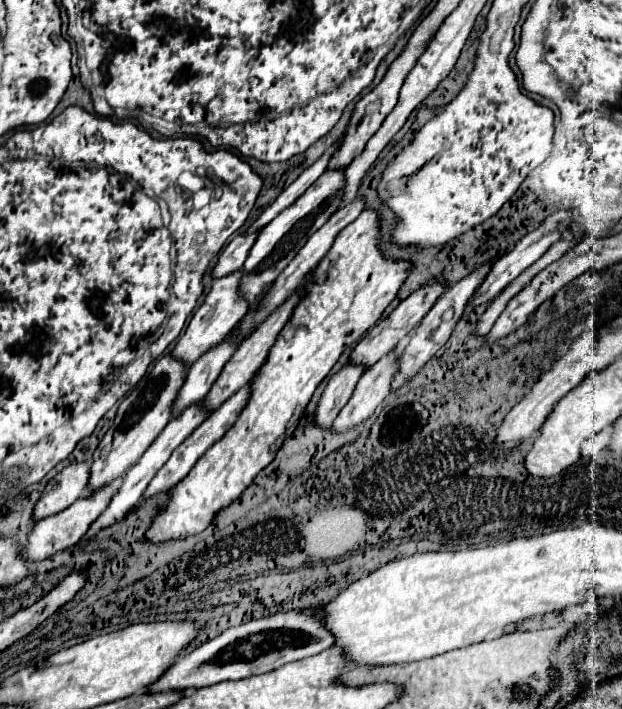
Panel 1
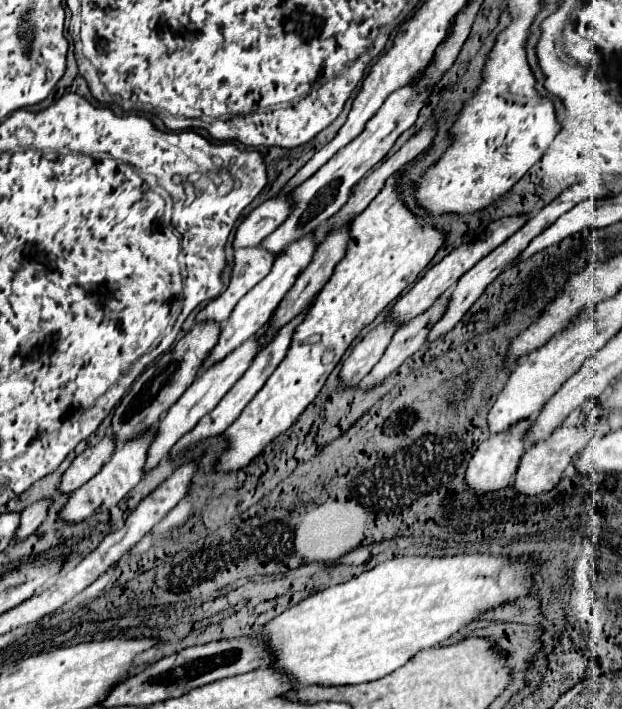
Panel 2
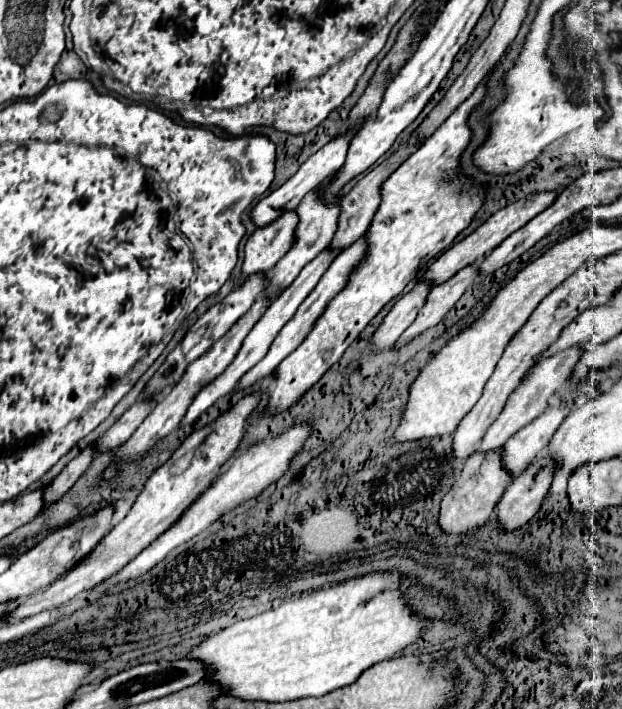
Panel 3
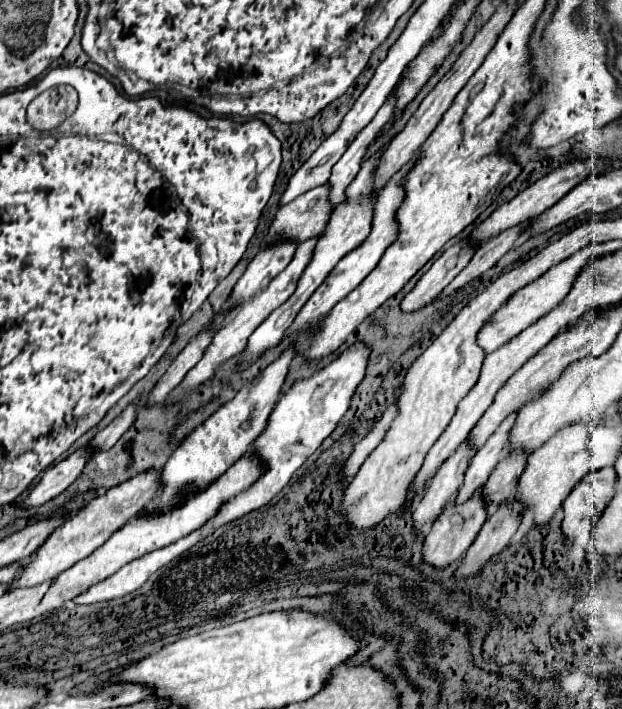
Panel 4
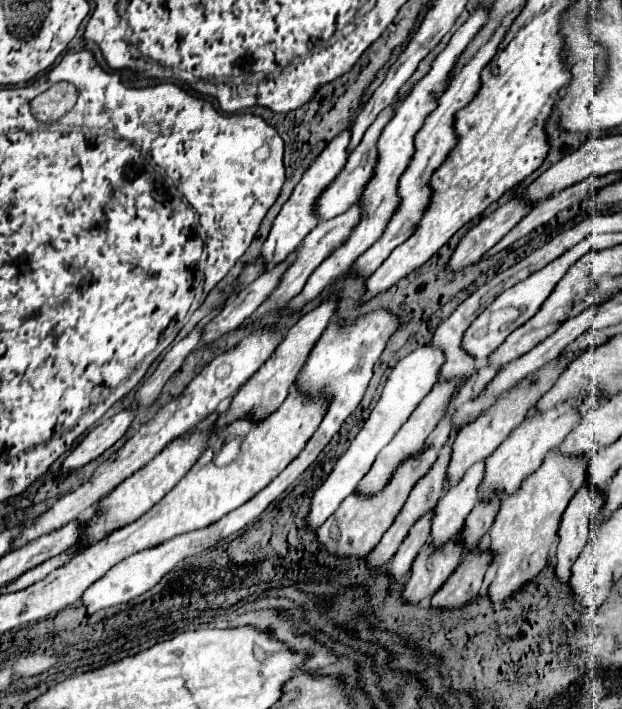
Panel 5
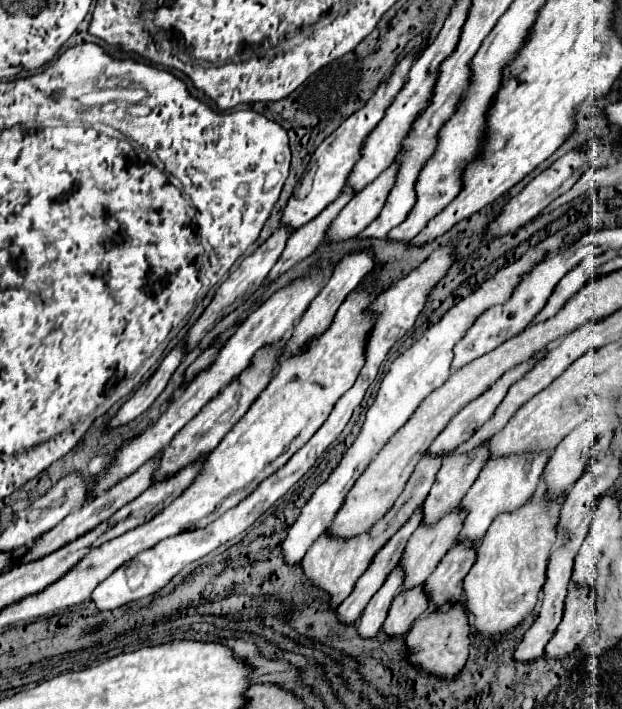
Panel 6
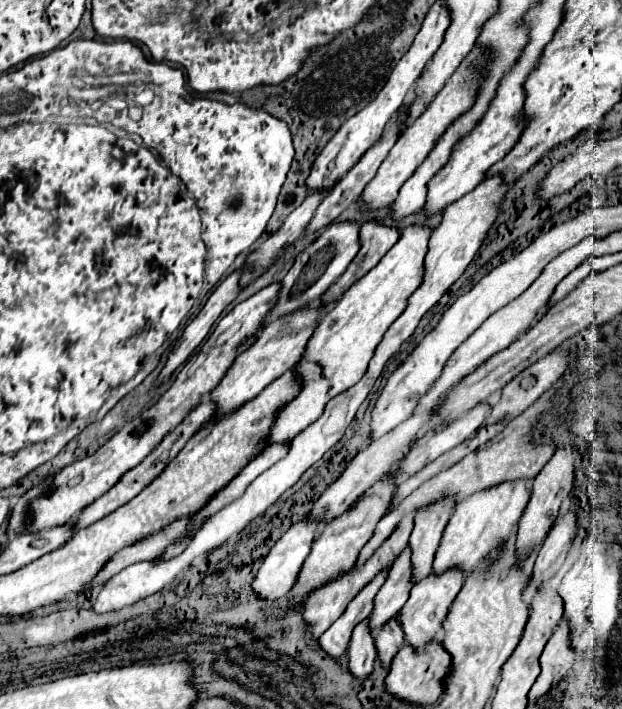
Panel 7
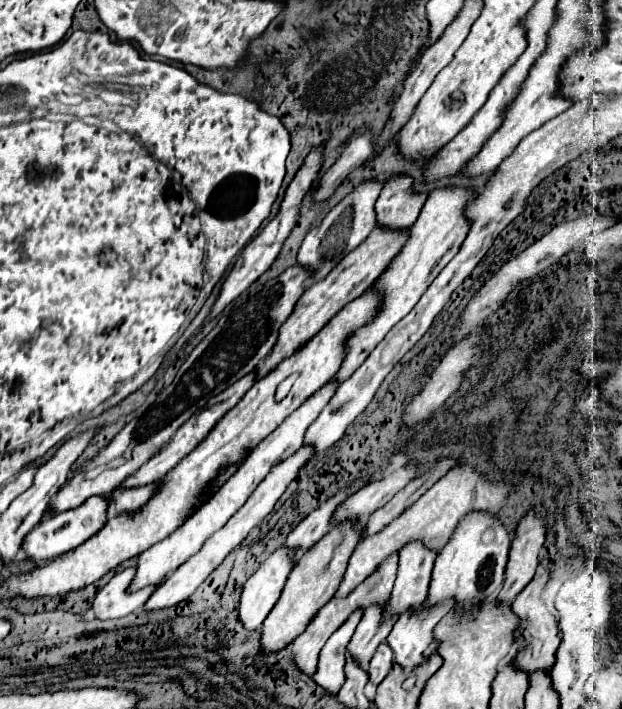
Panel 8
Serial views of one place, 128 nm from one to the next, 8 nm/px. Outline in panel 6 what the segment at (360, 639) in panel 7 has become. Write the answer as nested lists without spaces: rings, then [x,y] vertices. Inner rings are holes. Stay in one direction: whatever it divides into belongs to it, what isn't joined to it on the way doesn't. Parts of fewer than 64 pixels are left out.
[[[394,568],[392,576],[388,576],[388,580],[376,592],[376,596],[370,600],[370,604],[366,606],[366,610],[360,618],[360,624],[358,624],[360,638],[372,640],[378,634],[378,630],[384,622],[384,616],[388,614],[388,608],[390,608],[394,596],[398,594],[398,590],[400,590],[400,568]]]

